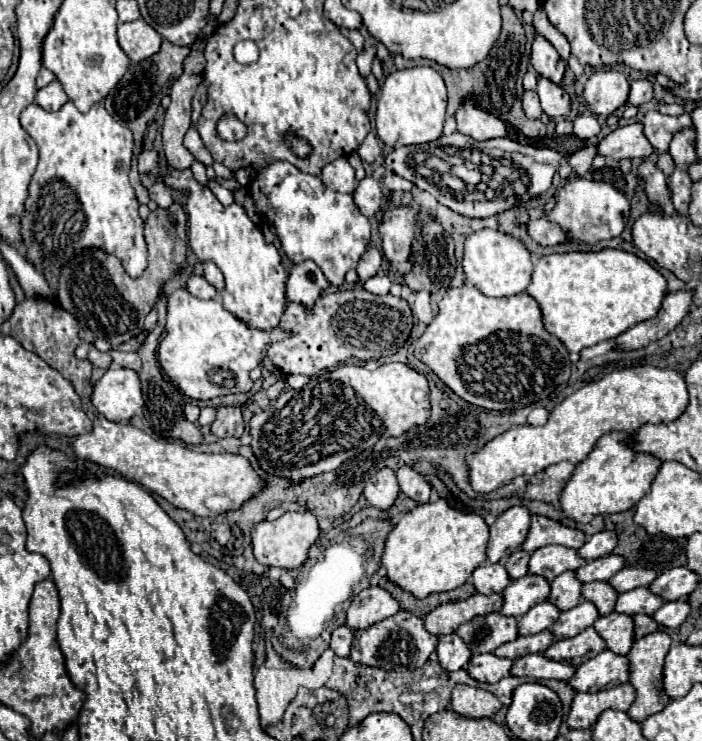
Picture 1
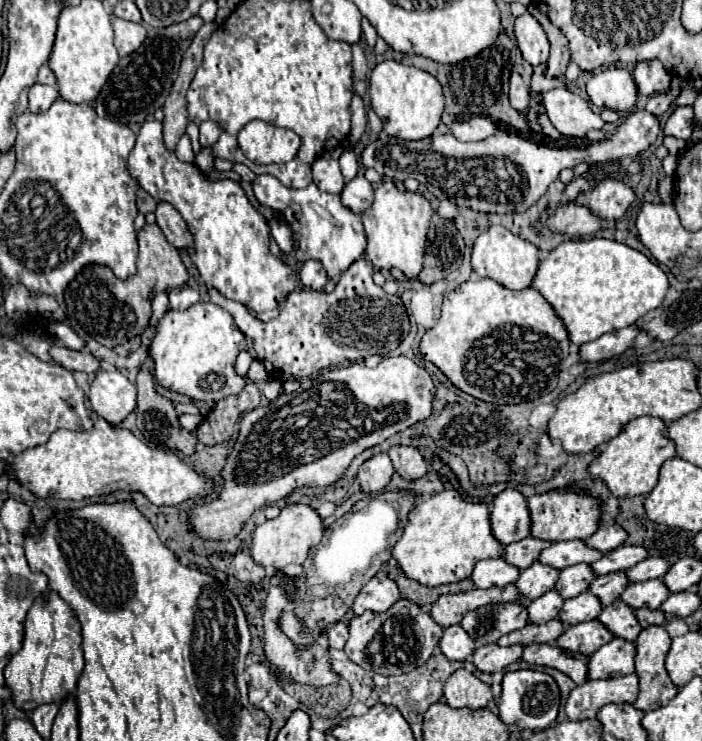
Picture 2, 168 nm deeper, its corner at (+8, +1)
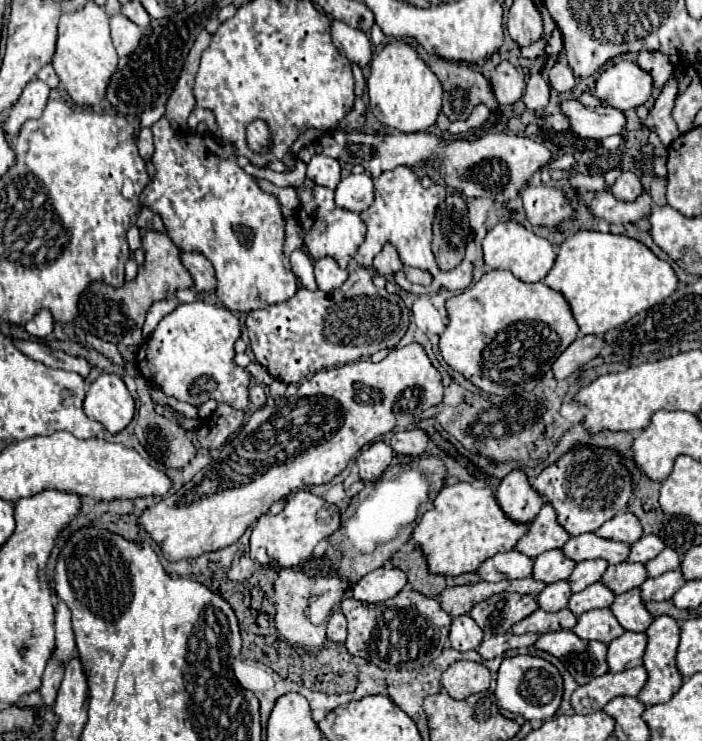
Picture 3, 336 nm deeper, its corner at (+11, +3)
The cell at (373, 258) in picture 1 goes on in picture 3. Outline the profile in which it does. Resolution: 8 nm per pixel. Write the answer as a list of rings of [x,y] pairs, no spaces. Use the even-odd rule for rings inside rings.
[[[367,267],[353,269],[347,281],[329,293],[309,293],[305,301],[305,291],[305,287],[299,287],[289,301],[251,311],[245,319],[255,359],[283,383],[299,383],[319,369],[339,367],[375,351],[393,349],[407,331],[409,313],[405,303],[401,301],[399,307],[399,295],[377,289]]]

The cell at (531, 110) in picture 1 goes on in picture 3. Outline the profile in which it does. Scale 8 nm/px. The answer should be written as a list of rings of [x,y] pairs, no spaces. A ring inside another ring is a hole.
[[[501,61],[497,69],[489,75],[489,81],[493,81],[493,93],[499,105],[513,105],[521,99],[525,89],[525,81],[509,61]]]

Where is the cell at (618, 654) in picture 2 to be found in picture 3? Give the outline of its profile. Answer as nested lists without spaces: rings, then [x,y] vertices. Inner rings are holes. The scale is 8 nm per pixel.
[[[625,631],[621,637],[613,639],[607,649],[607,665],[611,673],[619,673],[625,669],[639,667],[643,663],[643,651],[645,651],[647,639],[645,633],[633,633]]]

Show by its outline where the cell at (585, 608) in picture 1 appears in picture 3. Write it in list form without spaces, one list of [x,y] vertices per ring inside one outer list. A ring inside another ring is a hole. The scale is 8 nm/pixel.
[[[593,583],[589,585],[587,589],[583,589],[581,593],[575,593],[571,595],[569,599],[569,609],[573,615],[583,615],[585,611],[591,611],[591,609],[603,609],[603,607],[609,607],[613,603],[615,595],[609,593],[609,589],[605,589],[605,585],[601,583]]]

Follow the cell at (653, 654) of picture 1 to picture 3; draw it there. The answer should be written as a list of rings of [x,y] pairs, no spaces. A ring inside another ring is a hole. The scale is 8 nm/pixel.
[[[661,615],[649,625],[645,635],[647,635],[647,649],[643,655],[643,667],[647,671],[647,683],[639,691],[637,699],[641,703],[645,703],[647,707],[651,707],[657,703],[667,703],[679,691],[679,687],[683,683],[683,677],[679,675],[679,671],[675,667],[675,653],[677,653],[677,645],[679,645],[679,625],[675,619]]]

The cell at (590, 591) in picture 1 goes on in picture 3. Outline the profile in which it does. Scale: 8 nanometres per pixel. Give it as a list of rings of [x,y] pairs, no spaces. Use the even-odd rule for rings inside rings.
[[[619,563],[619,571],[615,565],[609,565],[601,577],[601,583],[609,587],[615,595],[621,595],[629,589],[639,587],[647,579],[643,563]]]

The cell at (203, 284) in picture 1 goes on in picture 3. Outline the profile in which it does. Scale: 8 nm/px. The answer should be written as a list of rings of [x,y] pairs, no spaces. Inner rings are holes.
[[[165,299],[165,301],[153,303],[151,309],[149,309],[149,313],[147,313],[145,325],[143,325],[143,337],[147,339],[147,337],[153,333],[153,329],[157,327],[157,323],[159,323],[165,315],[169,315],[175,307],[177,307],[177,303],[175,303],[173,299]]]

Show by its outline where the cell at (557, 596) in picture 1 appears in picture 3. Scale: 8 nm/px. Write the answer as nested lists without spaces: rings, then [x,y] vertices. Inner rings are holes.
[[[593,559],[593,561],[579,561],[573,569],[573,573],[569,575],[567,583],[571,587],[573,593],[583,591],[585,587],[597,583],[601,579],[601,575],[607,569],[607,561],[605,559]]]

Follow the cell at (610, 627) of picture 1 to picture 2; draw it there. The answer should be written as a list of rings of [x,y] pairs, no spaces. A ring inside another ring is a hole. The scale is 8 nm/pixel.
[[[616,599],[612,605],[606,605],[598,617],[616,637],[622,637],[626,641],[636,641],[638,633],[642,631],[634,609],[628,607],[624,601]]]

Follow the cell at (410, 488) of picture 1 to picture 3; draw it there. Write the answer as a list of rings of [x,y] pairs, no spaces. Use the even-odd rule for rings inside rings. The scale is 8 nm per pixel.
[[[413,429],[413,431],[403,431],[403,433],[393,433],[389,445],[397,455],[409,455],[409,457],[421,457],[427,449],[429,437],[425,431]]]

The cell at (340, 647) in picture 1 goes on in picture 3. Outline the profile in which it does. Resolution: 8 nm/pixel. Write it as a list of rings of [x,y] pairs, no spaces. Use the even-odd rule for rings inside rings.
[[[333,613],[329,623],[327,623],[327,637],[333,643],[345,643],[347,637],[347,621],[343,613]]]

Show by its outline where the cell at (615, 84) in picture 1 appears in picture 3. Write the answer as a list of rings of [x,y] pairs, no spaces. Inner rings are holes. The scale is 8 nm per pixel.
[[[619,61],[601,69],[595,81],[595,95],[619,111],[643,105],[653,93],[653,79],[637,63]]]

